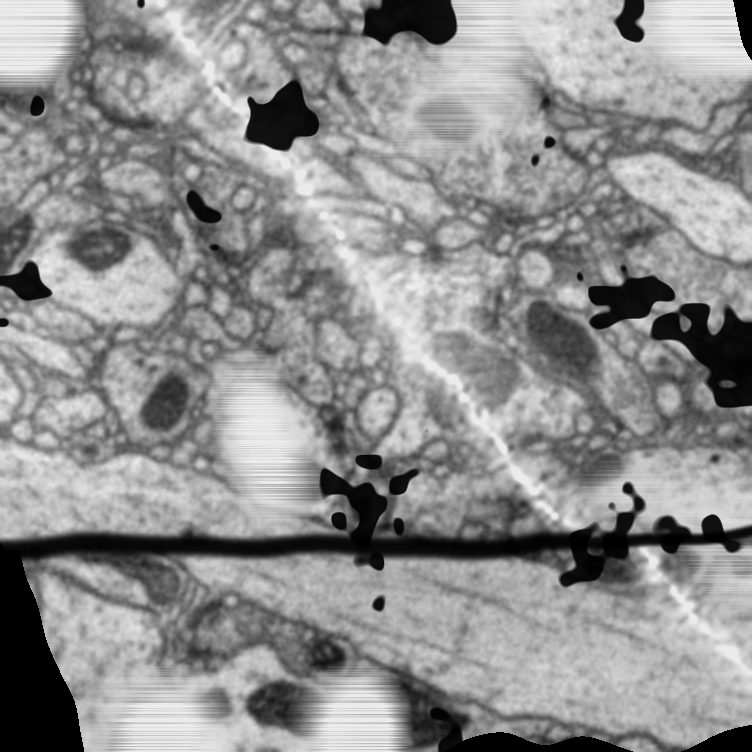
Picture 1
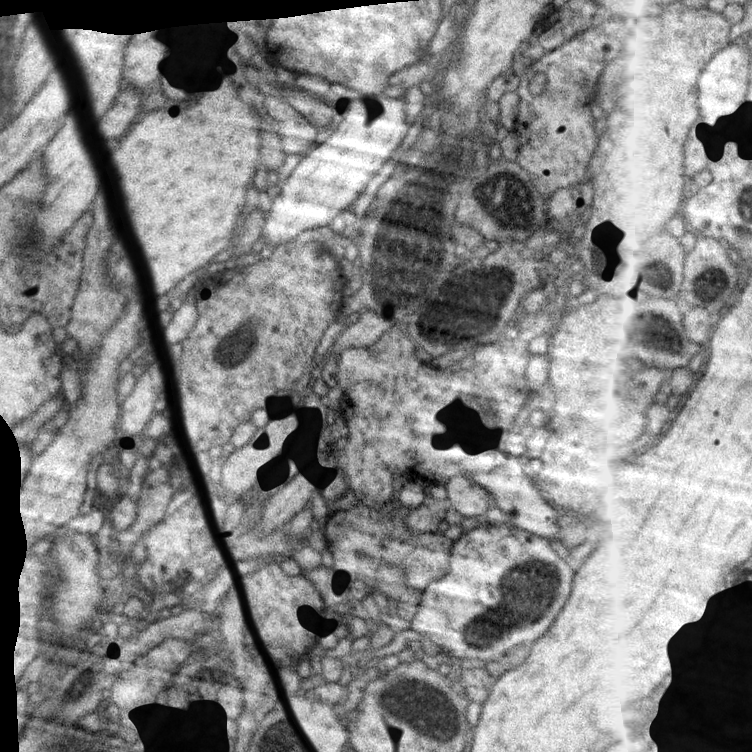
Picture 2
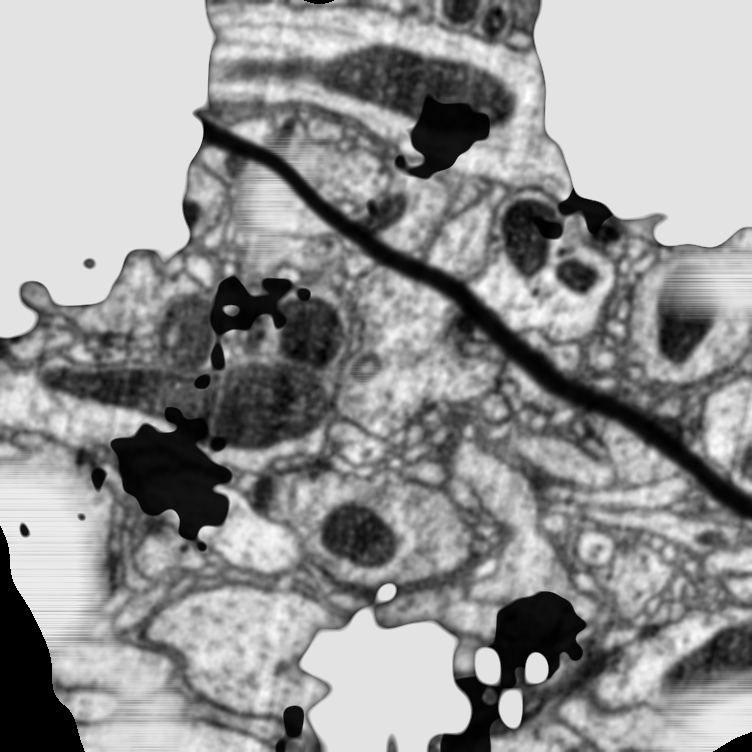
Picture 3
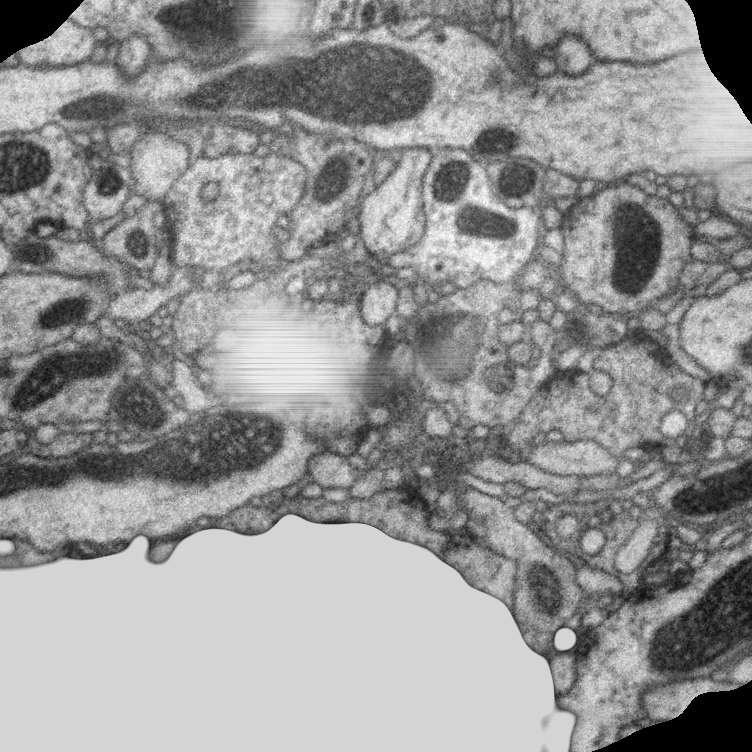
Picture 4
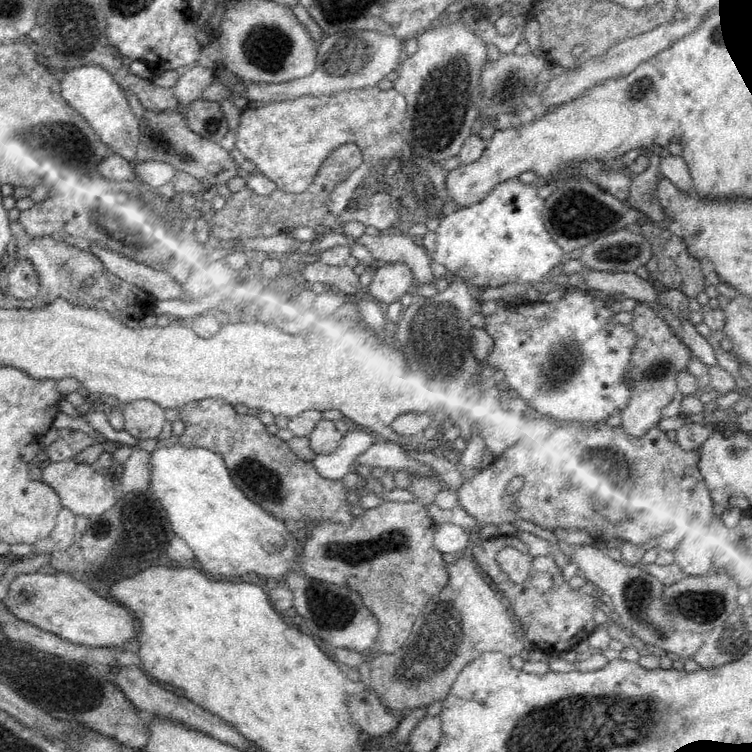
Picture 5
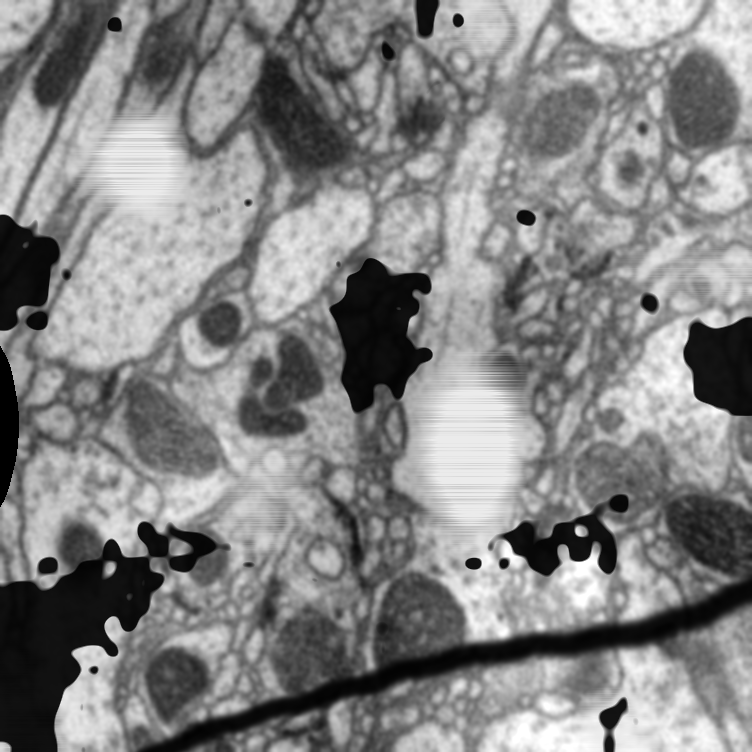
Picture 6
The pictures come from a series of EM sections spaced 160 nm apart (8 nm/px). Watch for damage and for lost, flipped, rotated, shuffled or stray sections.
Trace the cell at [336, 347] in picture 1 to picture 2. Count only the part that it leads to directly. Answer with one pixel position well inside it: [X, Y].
[425, 519]

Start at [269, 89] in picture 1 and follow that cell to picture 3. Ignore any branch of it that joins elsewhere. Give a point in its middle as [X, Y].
[634, 576]

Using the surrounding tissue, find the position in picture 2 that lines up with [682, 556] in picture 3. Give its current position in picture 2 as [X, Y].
[170, 611]

